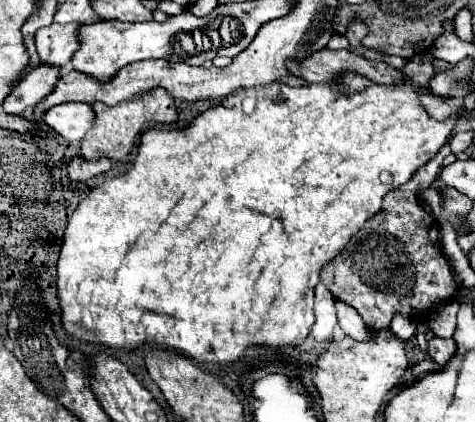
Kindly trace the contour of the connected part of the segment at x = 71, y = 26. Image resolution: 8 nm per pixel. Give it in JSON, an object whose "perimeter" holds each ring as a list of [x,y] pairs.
{"perimeter":[[[53,23],[39,29],[35,35],[35,45],[41,61],[65,67],[71,61],[73,51],[77,51],[77,27],[81,27],[81,23]]]}

